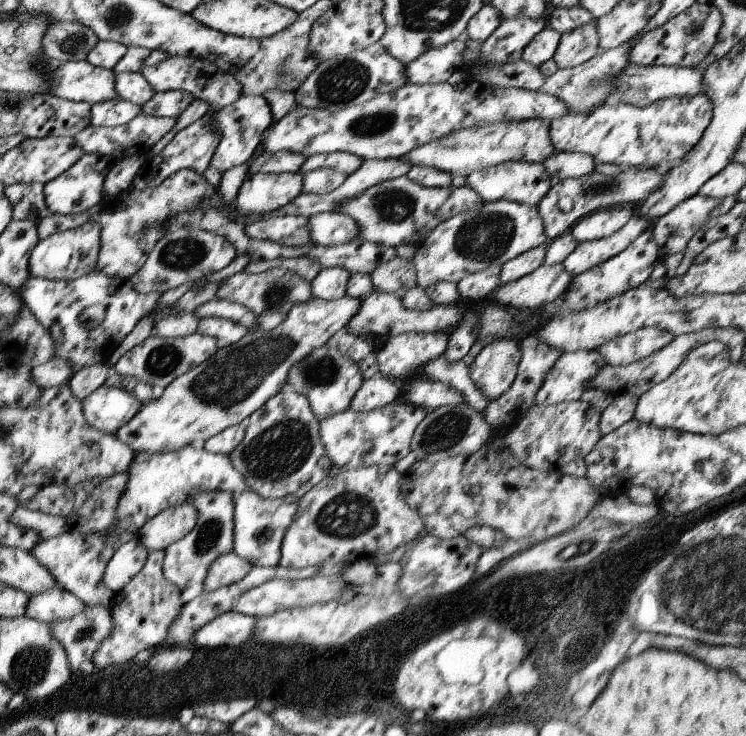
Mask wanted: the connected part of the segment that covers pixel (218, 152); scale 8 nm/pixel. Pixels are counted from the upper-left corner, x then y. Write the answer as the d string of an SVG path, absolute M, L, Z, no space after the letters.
M241 95L235 102L220 107L213 112L215 128L221 132L221 140L211 156L208 166L219 170L222 174L225 170L247 162L261 142L261 134L271 124L271 109L262 96Z

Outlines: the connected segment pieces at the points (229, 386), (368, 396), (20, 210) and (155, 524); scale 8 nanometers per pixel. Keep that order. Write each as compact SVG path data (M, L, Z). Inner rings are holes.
M343 295L343 298L334 301L311 297L307 302L293 304L279 326L274 326L269 331L248 330L246 335L233 345L215 349L215 352L201 364L191 367L172 380L165 386L159 398L151 399L147 404L142 405L141 410L129 422L120 426L113 436L134 453L173 452L188 444L200 445L224 428L245 421L255 410L259 410L268 398L273 398L281 388L286 387L289 370L297 362L305 360L305 356L313 348L329 343L330 338L345 327L349 318L353 318L353 314L359 310L359 300L360 298Z
M375 373L371 378L363 379L359 390L349 402L349 410L367 412L391 404L399 396L400 380L385 378Z
M15 183L4 186L3 194L11 204L11 220L29 220L39 223L51 214L45 206L43 185Z
M188 501L181 502L179 506L161 510L153 518L149 518L147 522L144 522L143 526L136 533L136 538L149 553L151 551L163 551L170 544L181 540L195 526L196 520L197 511L193 508L193 505Z

